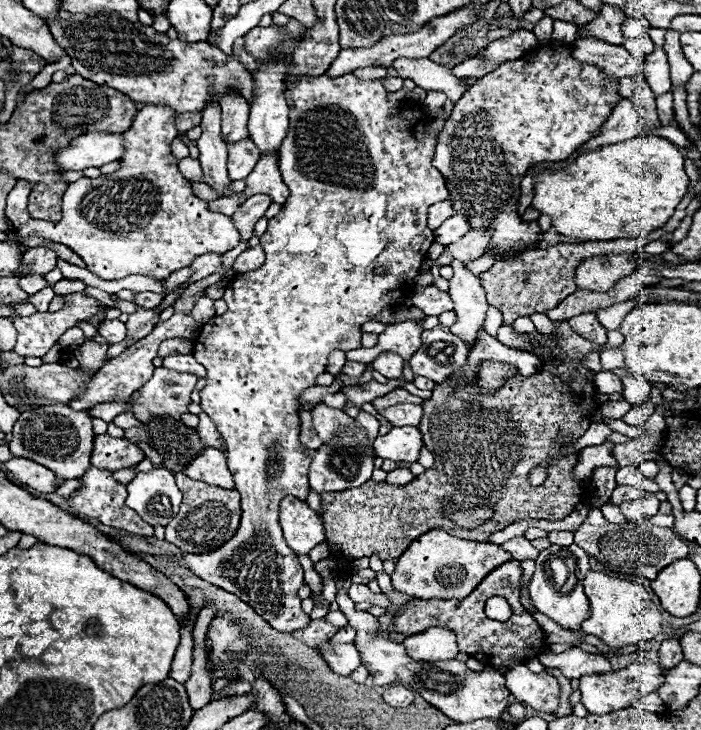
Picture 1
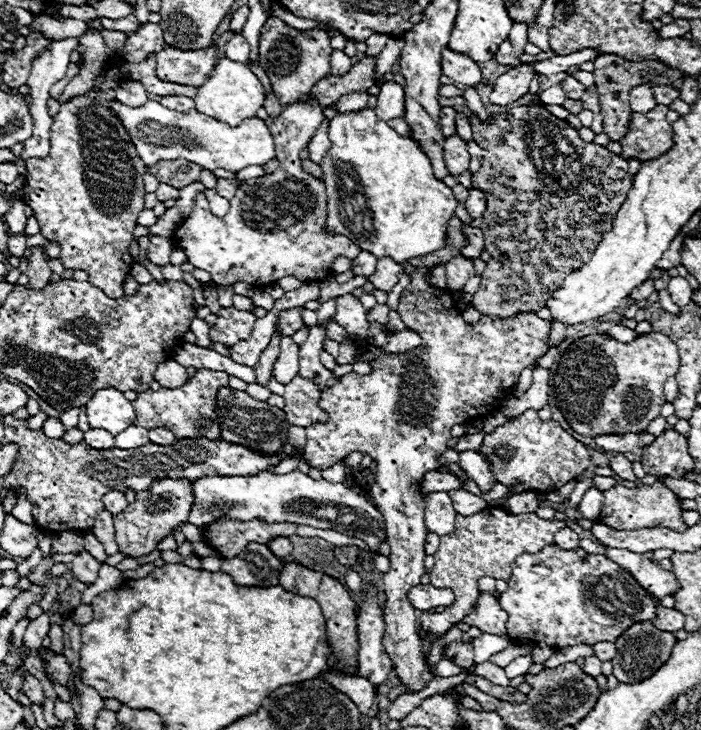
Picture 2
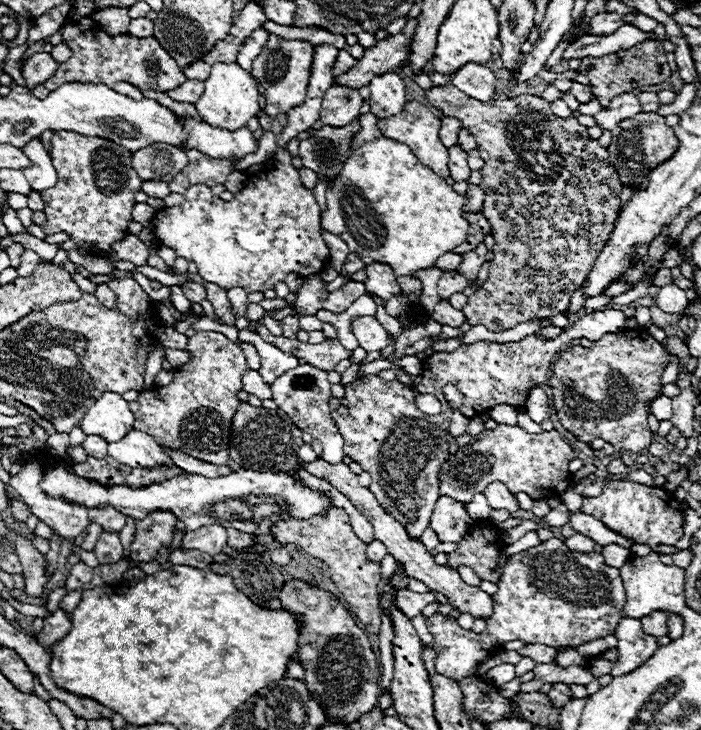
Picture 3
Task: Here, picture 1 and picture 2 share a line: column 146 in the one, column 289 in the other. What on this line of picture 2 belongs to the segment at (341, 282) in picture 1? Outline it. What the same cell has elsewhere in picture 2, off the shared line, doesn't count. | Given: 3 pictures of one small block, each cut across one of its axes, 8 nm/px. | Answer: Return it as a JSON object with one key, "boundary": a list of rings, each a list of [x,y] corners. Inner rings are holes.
{"boundary":[[[276,538],[276,540],[272,540],[268,546],[270,546],[270,550],[272,550],[276,556],[286,556],[286,554],[292,550],[292,544],[290,544],[288,538]]]}

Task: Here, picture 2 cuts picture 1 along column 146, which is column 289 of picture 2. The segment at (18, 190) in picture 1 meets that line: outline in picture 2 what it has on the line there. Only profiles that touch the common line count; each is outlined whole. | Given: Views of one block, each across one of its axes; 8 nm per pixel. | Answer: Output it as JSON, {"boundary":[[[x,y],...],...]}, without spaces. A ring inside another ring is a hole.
{"boundary":[[[312,98],[298,100],[294,104],[284,106],[282,114],[270,126],[270,134],[276,140],[276,158],[280,160],[278,170],[274,174],[266,174],[256,180],[242,182],[236,190],[236,196],[230,200],[230,210],[224,218],[216,218],[210,212],[204,192],[198,192],[194,196],[192,212],[176,228],[174,242],[186,254],[188,262],[194,268],[210,272],[214,284],[232,286],[236,282],[248,282],[252,286],[268,286],[270,282],[276,282],[284,276],[294,276],[302,282],[312,282],[312,280],[326,278],[330,274],[330,264],[338,256],[346,256],[348,260],[358,256],[360,248],[346,236],[326,236],[324,234],[326,186],[322,180],[306,174],[300,166],[298,154],[302,152],[302,148],[308,146],[310,138],[320,128],[322,120],[324,120],[324,110]]]}

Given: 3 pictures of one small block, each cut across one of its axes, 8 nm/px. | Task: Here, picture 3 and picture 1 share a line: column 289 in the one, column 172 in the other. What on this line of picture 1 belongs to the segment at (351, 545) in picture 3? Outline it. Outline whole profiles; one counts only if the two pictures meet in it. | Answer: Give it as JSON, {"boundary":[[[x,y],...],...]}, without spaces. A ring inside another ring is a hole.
{"boundary":[[[182,472],[174,473],[174,477],[176,485],[184,494],[184,500],[182,500],[180,512],[166,526],[166,540],[190,554],[204,554],[228,542],[236,532],[240,514],[242,514],[238,490],[224,490],[224,488],[193,480]],[[210,502],[222,502],[222,504],[210,504]]]}

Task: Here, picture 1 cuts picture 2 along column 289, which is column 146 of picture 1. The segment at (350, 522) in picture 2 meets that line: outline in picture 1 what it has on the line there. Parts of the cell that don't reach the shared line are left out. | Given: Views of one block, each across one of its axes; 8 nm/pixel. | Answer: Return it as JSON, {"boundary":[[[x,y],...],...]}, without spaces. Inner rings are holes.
{"boundary":[[[156,468],[152,472],[146,474],[136,474],[134,480],[128,484],[128,498],[126,498],[126,506],[136,510],[144,522],[152,524],[152,526],[166,526],[180,510],[180,502],[182,502],[182,494],[176,486],[174,480],[174,472],[166,470],[166,468]],[[156,496],[168,496],[172,502],[172,514],[170,516],[154,516],[148,510],[148,504],[152,502],[152,498]]]}

